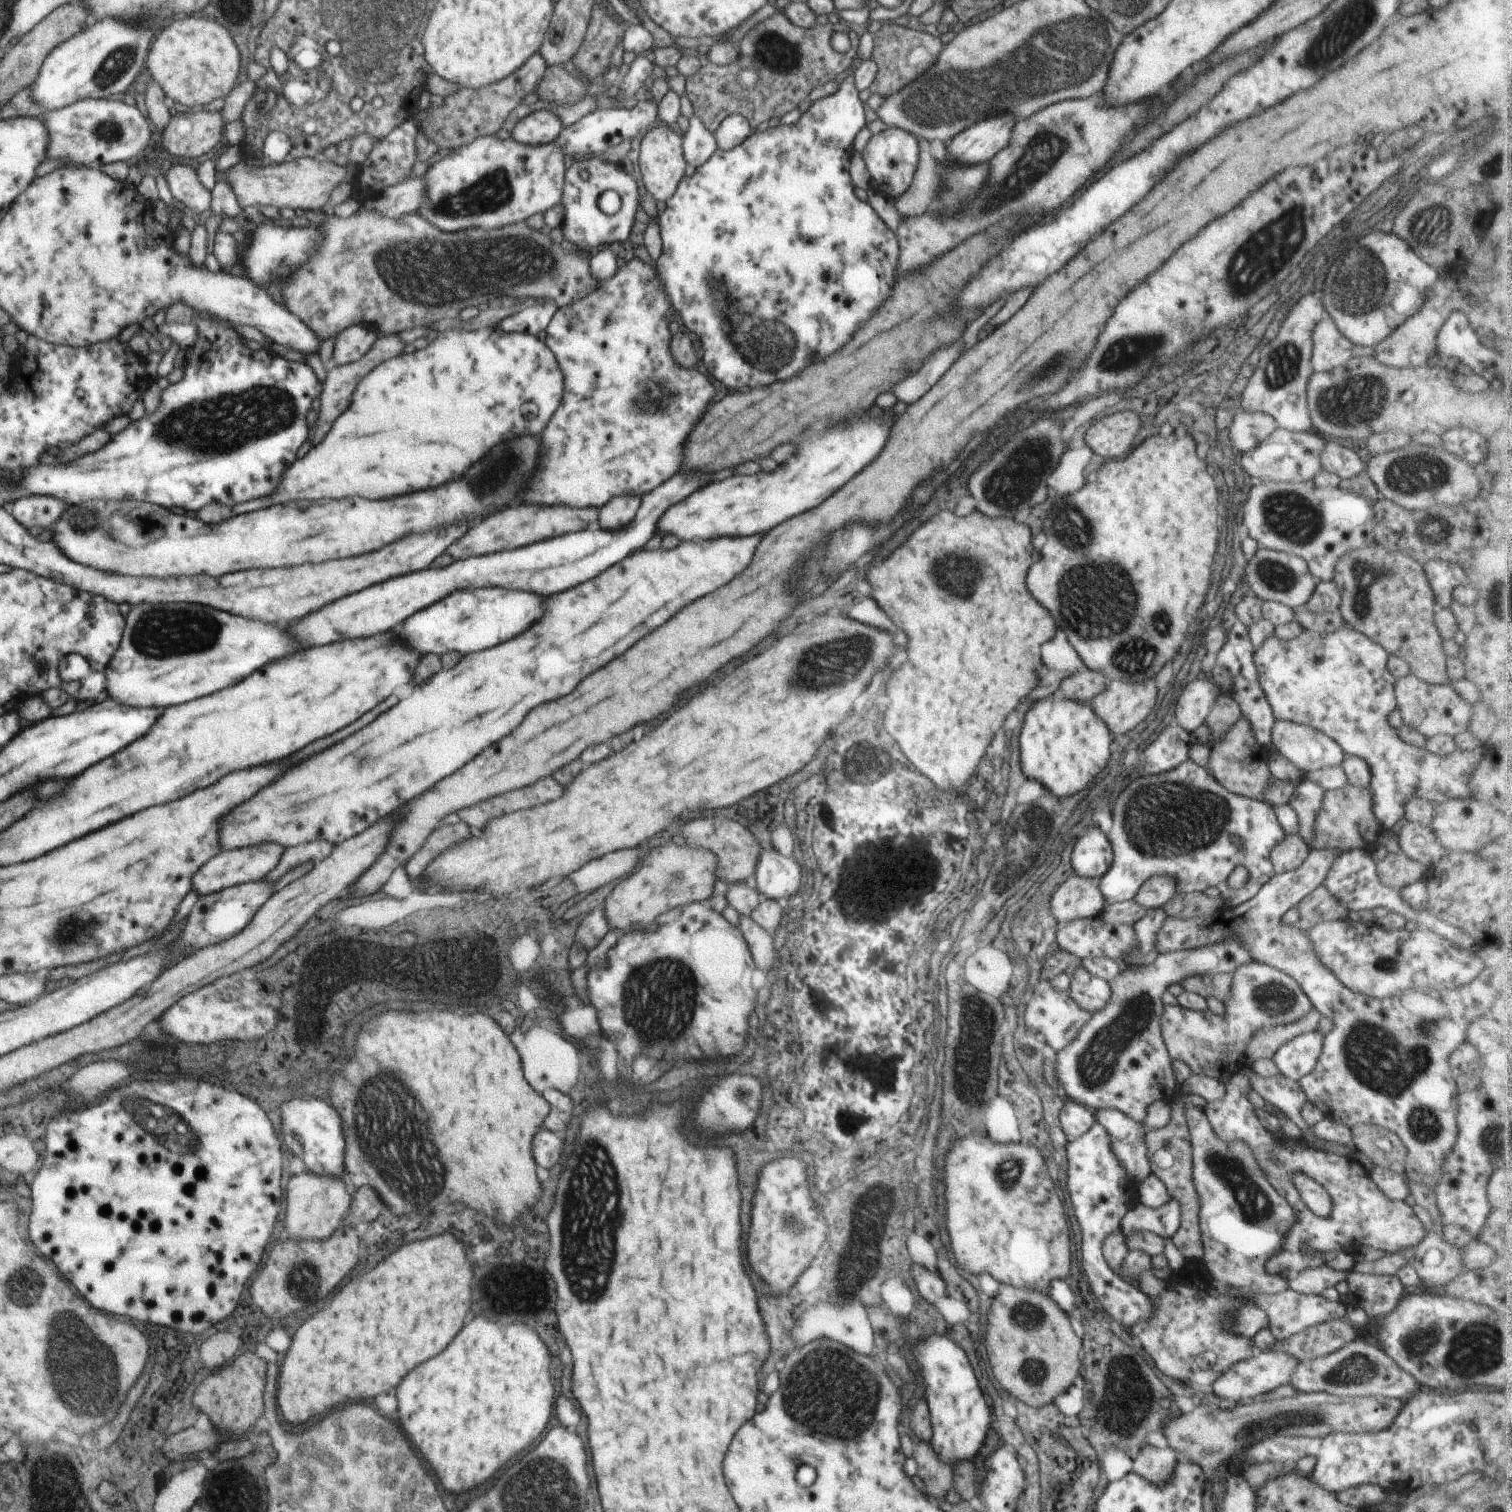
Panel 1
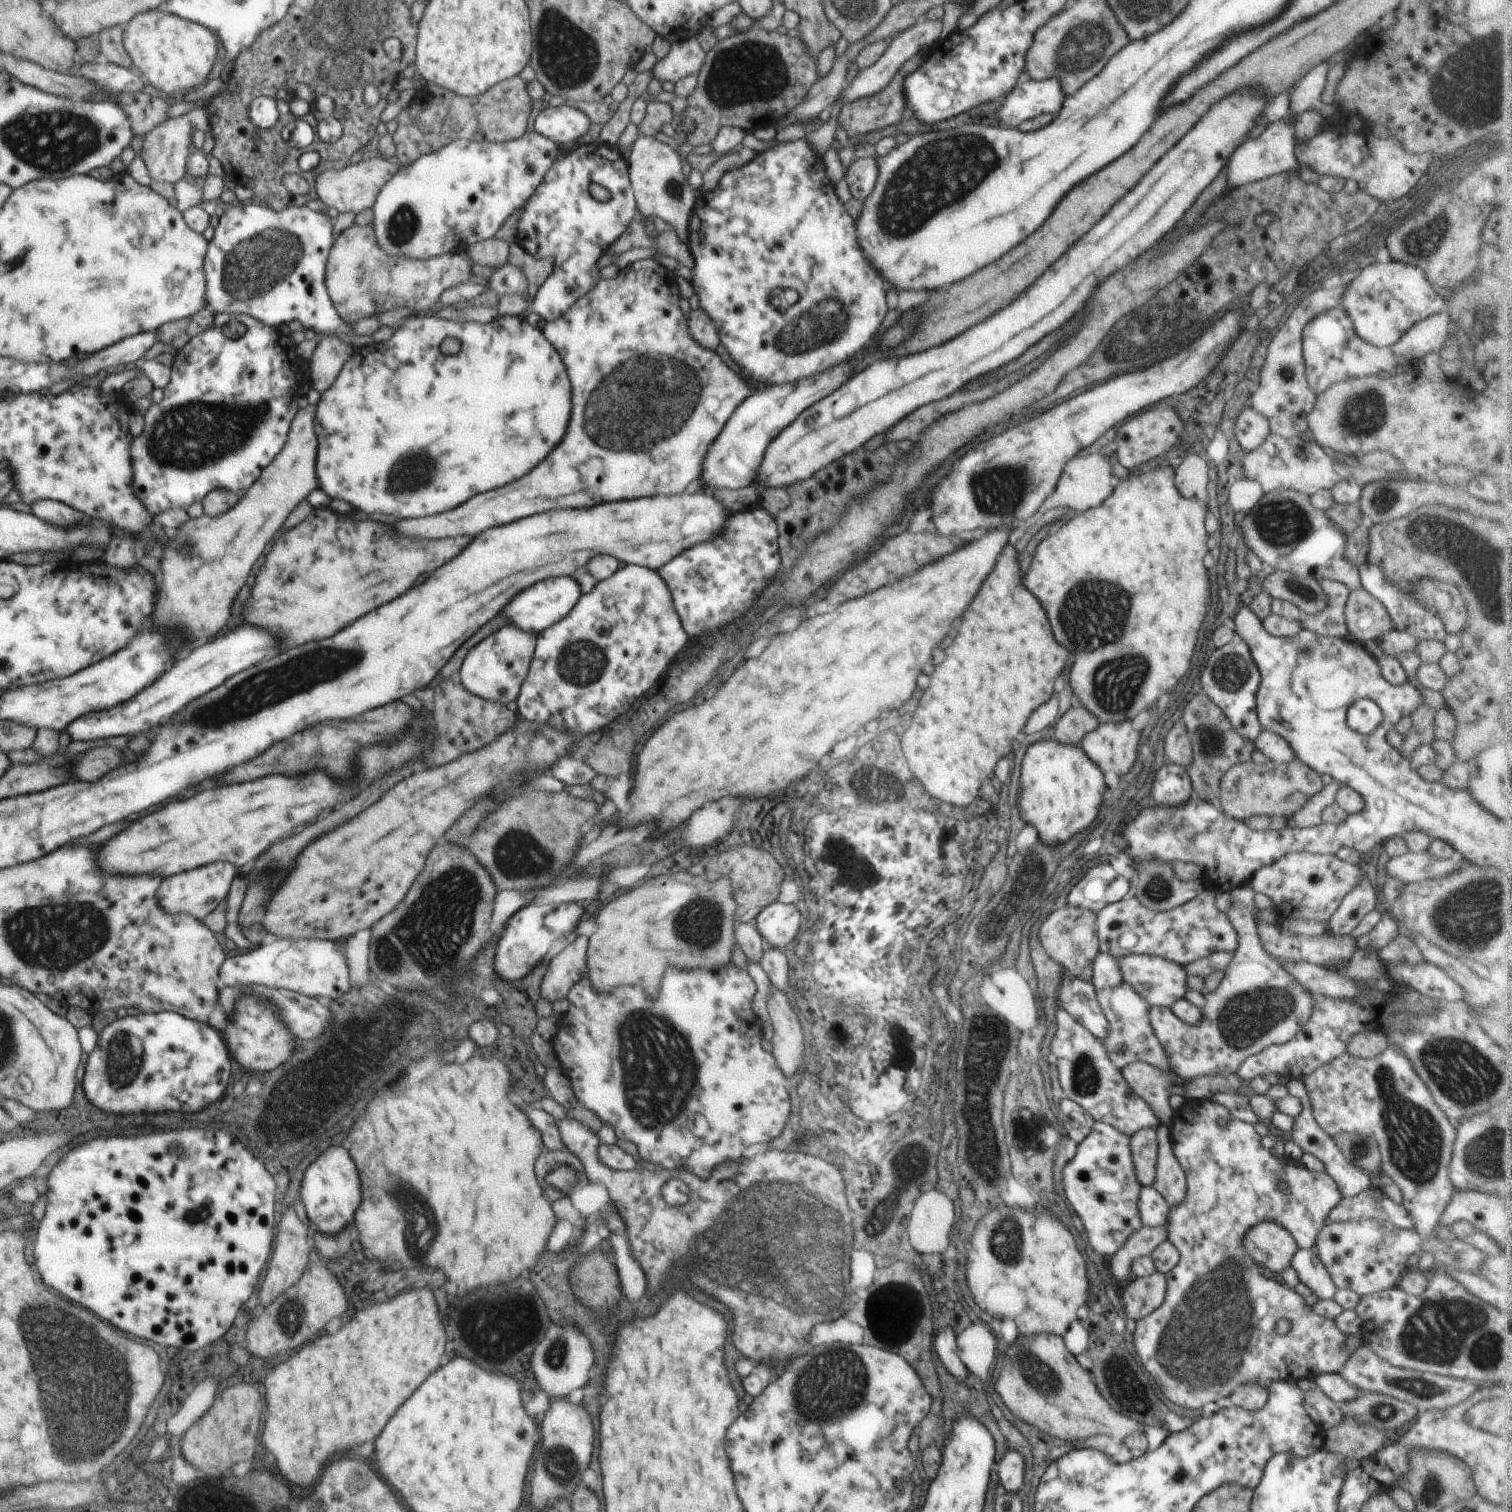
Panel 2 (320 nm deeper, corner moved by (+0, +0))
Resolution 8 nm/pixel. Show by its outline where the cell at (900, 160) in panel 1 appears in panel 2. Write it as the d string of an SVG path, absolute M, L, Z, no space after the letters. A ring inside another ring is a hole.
M878 155L874 157L855 159L850 167L846 168L844 181L850 188L852 198L856 200L866 200L876 182L878 182Z

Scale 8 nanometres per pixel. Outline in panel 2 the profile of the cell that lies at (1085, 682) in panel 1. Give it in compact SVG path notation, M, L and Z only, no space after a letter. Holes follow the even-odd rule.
M1075 702L1053 727L1054 738L1063 745L1078 746L1085 734L1094 731L1099 724L1099 720L1092 713Z

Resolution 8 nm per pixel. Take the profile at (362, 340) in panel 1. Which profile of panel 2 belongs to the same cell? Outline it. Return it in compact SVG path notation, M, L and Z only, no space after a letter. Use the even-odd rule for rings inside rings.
M336 336L322 338L310 358L310 382L320 393L326 392L338 378L346 360L357 350L352 344L342 342Z

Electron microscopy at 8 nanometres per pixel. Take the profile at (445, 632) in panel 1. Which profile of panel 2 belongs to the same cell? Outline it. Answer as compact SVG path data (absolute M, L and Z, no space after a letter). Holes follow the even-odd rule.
M550 577L548 580L534 584L532 588L527 588L522 594L518 594L504 608L504 612L510 616L512 624L520 626L526 633L538 634L568 616L582 595L580 585L574 577Z

